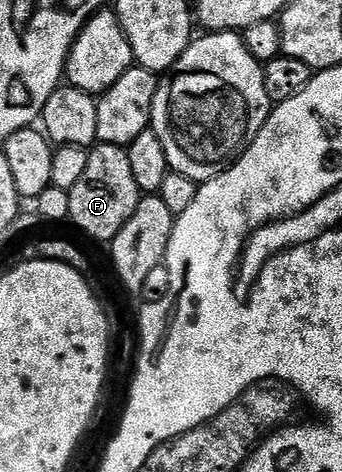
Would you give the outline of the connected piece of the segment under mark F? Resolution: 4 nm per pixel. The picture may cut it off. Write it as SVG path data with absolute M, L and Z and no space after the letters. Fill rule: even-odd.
M98 143L89 148L88 166L80 181L72 185L70 192L70 218L84 234L98 243L109 244L124 229L124 225L136 213L136 205L142 200L143 192L136 185L132 174L132 161L125 147Z

